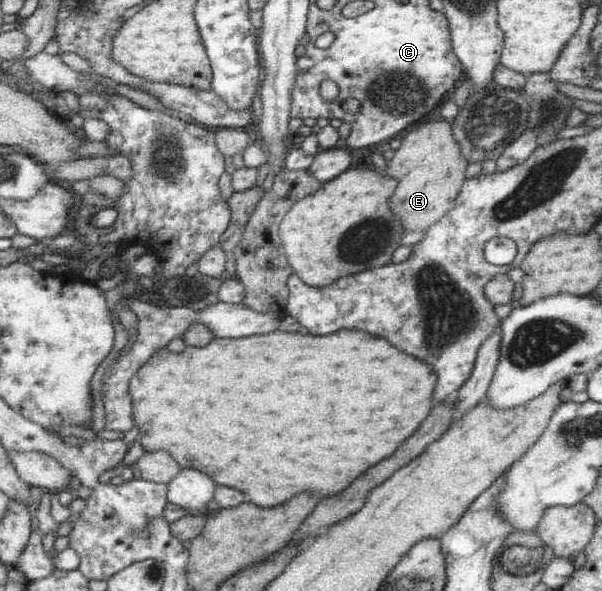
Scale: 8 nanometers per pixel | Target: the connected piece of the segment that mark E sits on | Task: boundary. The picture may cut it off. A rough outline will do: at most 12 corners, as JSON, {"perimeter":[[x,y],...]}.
{"perimeter":[[446,120],[400,139],[384,172],[405,231],[455,203],[467,160]]}

